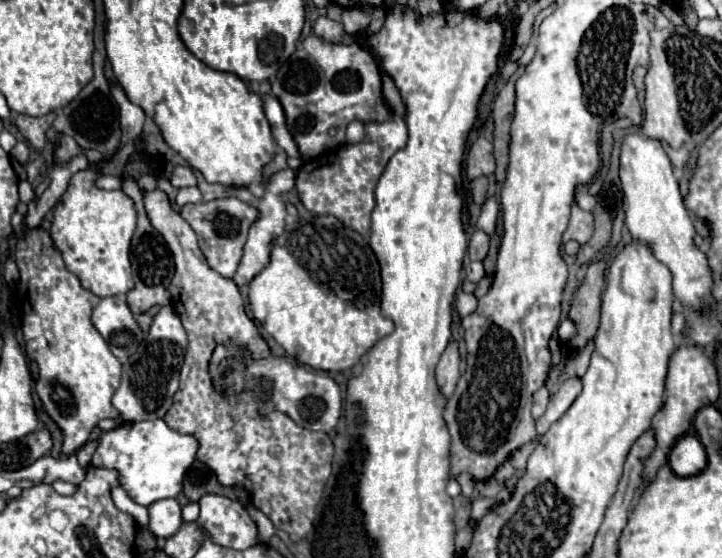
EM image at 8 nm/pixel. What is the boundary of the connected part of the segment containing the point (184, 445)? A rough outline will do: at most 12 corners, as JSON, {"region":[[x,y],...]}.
{"region":[[165,420],[101,432],[93,466],[117,468],[141,506],[175,498],[199,440]]}

